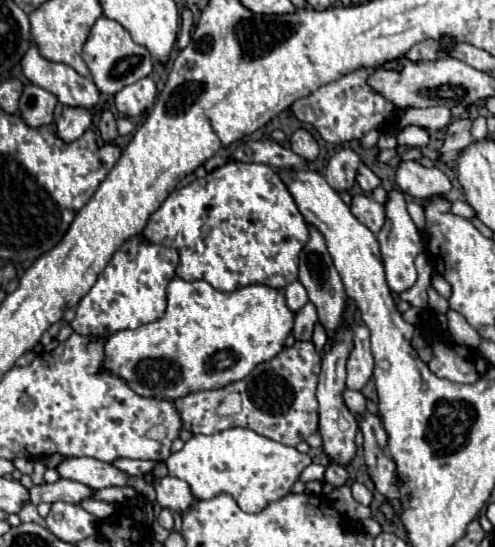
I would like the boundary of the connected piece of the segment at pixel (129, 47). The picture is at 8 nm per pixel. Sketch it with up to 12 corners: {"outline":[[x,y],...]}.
{"outline":[[99,17],[83,45],[107,95],[147,77],[149,51],[121,23]]}

